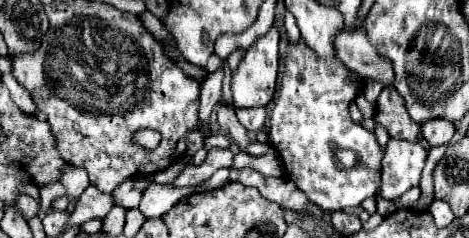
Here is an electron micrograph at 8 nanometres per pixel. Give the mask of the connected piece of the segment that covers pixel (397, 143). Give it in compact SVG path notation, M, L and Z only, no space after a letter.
M390 139L384 151L380 197L392 201L412 187L418 187L428 151L420 143Z

